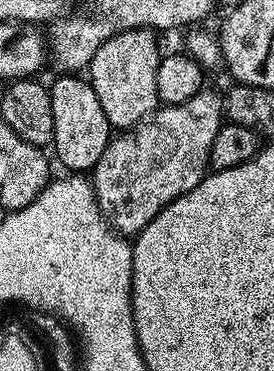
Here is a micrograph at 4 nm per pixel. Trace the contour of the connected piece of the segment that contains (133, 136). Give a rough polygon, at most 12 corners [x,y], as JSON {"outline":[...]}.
{"outline":[[221,94],[167,103],[92,169],[98,208],[137,236],[208,174]]}

